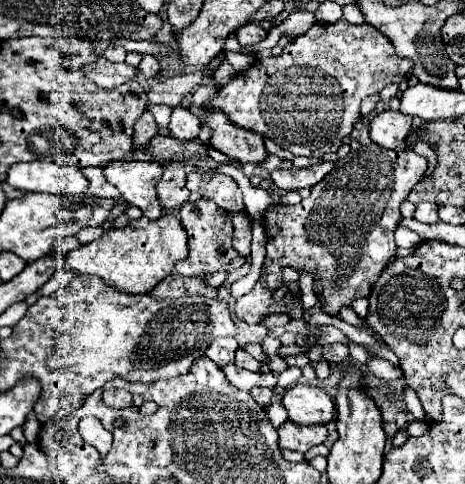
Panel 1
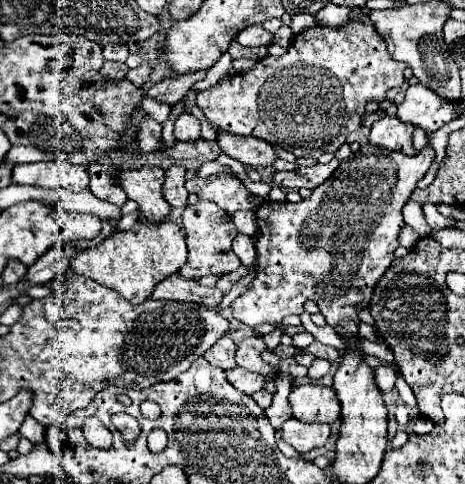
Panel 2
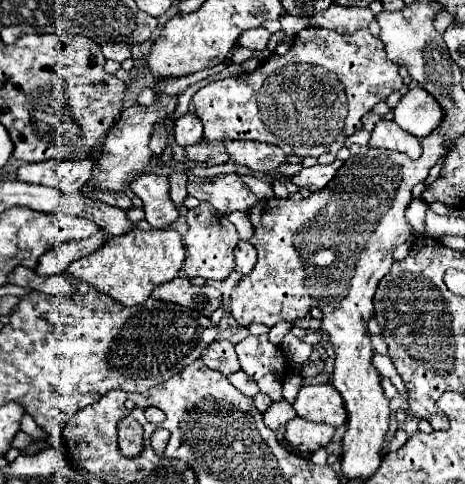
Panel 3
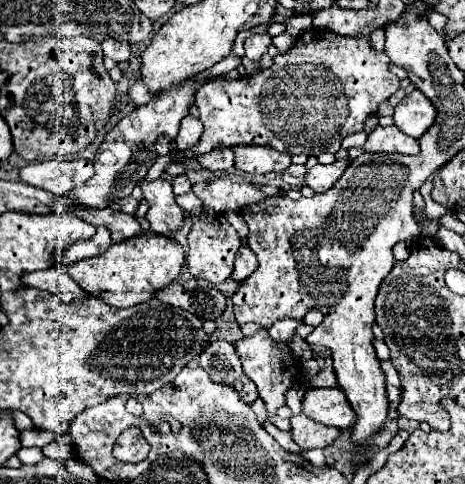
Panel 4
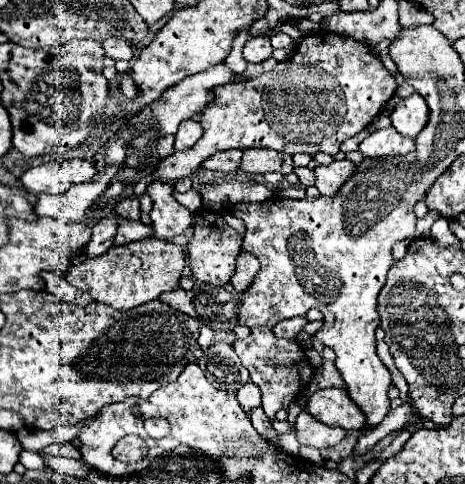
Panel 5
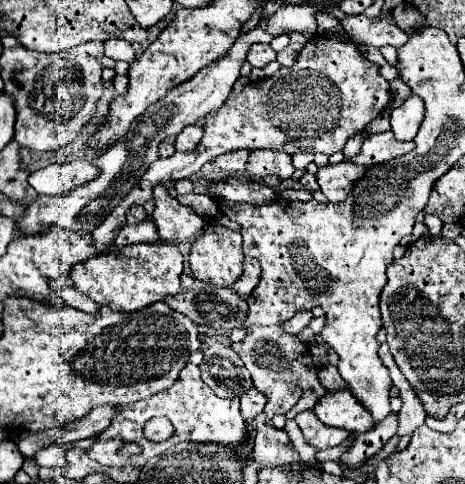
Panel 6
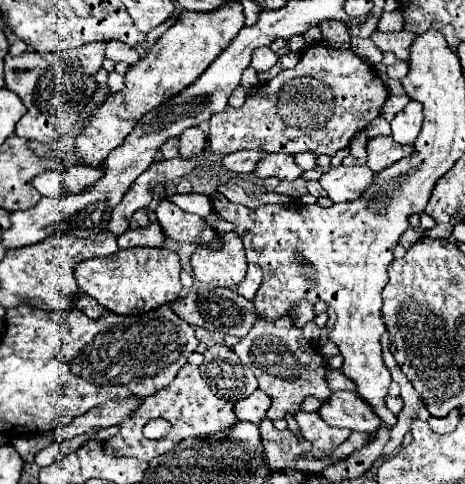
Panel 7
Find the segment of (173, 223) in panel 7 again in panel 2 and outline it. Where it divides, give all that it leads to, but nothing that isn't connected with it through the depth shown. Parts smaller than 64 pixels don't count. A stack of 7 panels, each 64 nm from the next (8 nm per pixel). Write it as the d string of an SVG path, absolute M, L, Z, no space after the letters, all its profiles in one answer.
M142 166L142 168L126 168L120 170L116 182L122 186L126 196L138 202L140 212L146 216L148 222L162 222L168 218L170 206L162 198L162 182L164 170L156 166Z

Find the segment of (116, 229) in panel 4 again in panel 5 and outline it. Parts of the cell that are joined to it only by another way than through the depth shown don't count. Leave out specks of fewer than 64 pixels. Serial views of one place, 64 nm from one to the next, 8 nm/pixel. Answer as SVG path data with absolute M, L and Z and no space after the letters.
M120 216L120 228L116 230L114 244L122 246L122 244L128 244L128 242L134 242L134 240L148 238L148 236L152 236L150 226L144 226L140 220L128 220L128 218Z

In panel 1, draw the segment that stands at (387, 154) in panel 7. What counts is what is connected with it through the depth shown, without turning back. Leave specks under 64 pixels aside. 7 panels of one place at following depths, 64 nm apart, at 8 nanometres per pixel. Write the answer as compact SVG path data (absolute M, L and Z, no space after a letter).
M384 110L370 122L370 138L382 148L404 150L406 136L412 130L412 118L402 116L400 110Z

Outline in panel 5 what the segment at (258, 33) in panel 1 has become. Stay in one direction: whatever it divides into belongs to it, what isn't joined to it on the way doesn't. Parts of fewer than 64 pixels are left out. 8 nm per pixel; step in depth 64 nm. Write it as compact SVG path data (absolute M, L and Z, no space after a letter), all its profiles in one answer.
M256 36L256 38L248 38L246 46L244 46L244 58L248 62L262 62L264 58L272 56L272 46L270 46L270 38L268 36Z

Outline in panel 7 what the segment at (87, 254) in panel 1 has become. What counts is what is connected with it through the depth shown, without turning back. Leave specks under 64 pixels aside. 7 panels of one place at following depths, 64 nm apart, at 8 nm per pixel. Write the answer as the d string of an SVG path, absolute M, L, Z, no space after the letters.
M126 248L126 250L118 250L116 254L106 256L106 258L84 260L74 268L74 278L76 278L82 294L92 296L94 300L98 300L98 304L102 304L104 308L108 308L116 314L140 314L140 312L154 310L162 304L178 300L180 290L182 290L180 258L174 250L168 250L168 248Z

